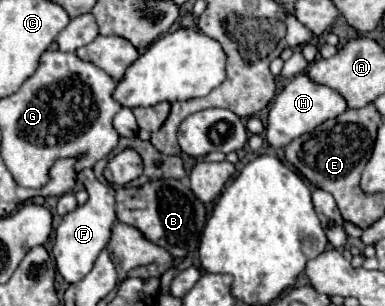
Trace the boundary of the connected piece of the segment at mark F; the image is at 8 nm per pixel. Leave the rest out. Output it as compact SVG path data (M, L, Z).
M82 170L76 174L76 178L86 188L90 198L84 206L78 206L76 210L72 210L70 214L64 216L64 220L56 228L56 238L54 238L54 248L52 248L52 256L56 260L56 270L66 282L78 282L92 270L94 260L98 258L100 250L110 240L110 230L116 220L116 210L114 210L114 194L116 192L114 192L114 188L104 186L92 174L92 170Z

